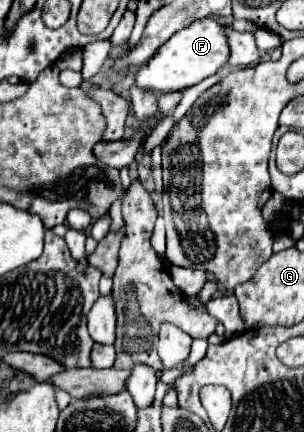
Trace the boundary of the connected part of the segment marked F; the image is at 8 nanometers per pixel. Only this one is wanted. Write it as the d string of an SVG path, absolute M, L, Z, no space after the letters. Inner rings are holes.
M216 18L196 20L188 28L176 32L166 44L158 48L158 52L140 68L136 76L136 84L152 92L184 90L202 82L208 76L214 76L222 66L228 64L228 60L230 60L228 24Z

